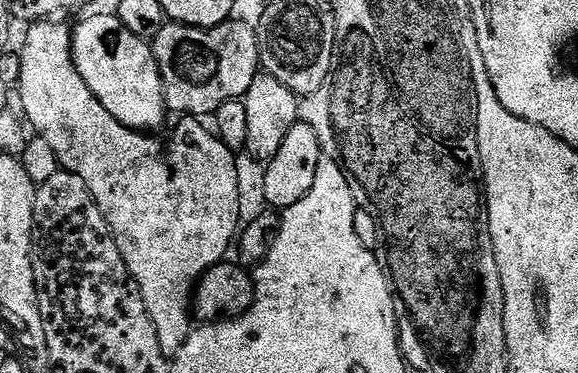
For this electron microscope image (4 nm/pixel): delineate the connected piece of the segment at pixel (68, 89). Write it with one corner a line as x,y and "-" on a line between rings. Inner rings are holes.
38,21
28,28
29,36
25,39
25,44
19,47
19,54
22,59
22,75
19,82
21,89
21,107
25,110
24,118
28,126
35,130
36,138
42,139
51,149
54,150
58,164
64,170
70,171
71,174
79,176
87,185
91,197
97,202
97,208
103,213
110,231
113,232
114,239
117,240
117,248
123,257
123,261
129,270
129,277
134,287
137,288
141,295
143,305
147,305
147,313
151,317
151,325
155,325
155,333
159,337
159,345
162,352
175,353
185,342
191,330
191,308
193,305
193,291
197,288
197,282
214,267
216,263
222,262
225,255
230,254
231,248
235,243
235,236
239,231
239,222
237,223
237,214
241,211
241,183
237,180
237,158
234,152
229,150
227,145
223,145
212,130
209,131
204,127
202,120
197,117
185,117
180,120
181,124
177,127
177,143
160,143
157,139
149,139
148,134
140,131
133,131
130,127
125,127
87,89
87,81
79,77
77,66
73,64
73,37
71,34
70,24
65,21

